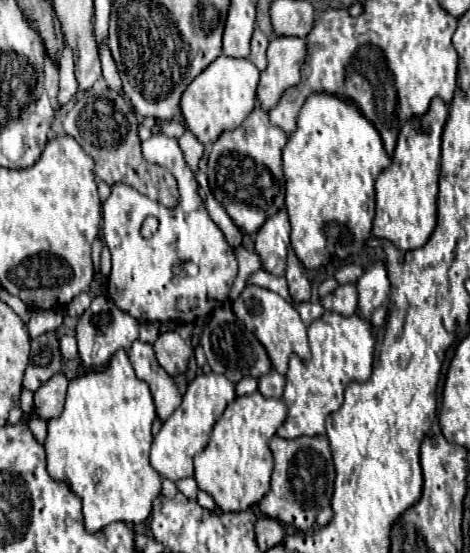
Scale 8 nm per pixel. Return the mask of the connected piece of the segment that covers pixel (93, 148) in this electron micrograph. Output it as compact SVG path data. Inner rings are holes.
M103 81L95 83L85 95L75 103L75 107L63 119L63 129L73 137L85 153L95 161L95 175L107 185L127 183L139 193L153 201L163 201L165 207L175 207L179 203L179 189L175 179L165 167L147 163L141 155L141 141L137 137L139 119L131 109L129 101L119 97L115 91L107 89Z

